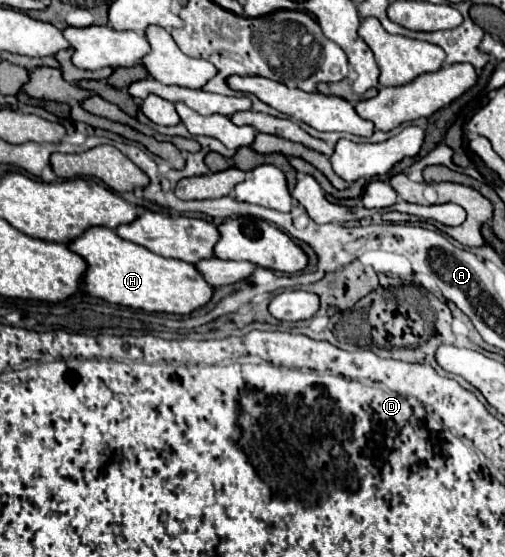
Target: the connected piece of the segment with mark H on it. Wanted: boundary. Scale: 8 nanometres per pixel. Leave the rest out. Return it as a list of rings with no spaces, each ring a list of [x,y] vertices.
[[[92,227],[68,247],[88,263],[88,271],[84,275],[86,291],[108,303],[152,313],[188,315],[212,299],[214,289],[192,263],[160,257],[142,245],[122,239],[114,229]]]

